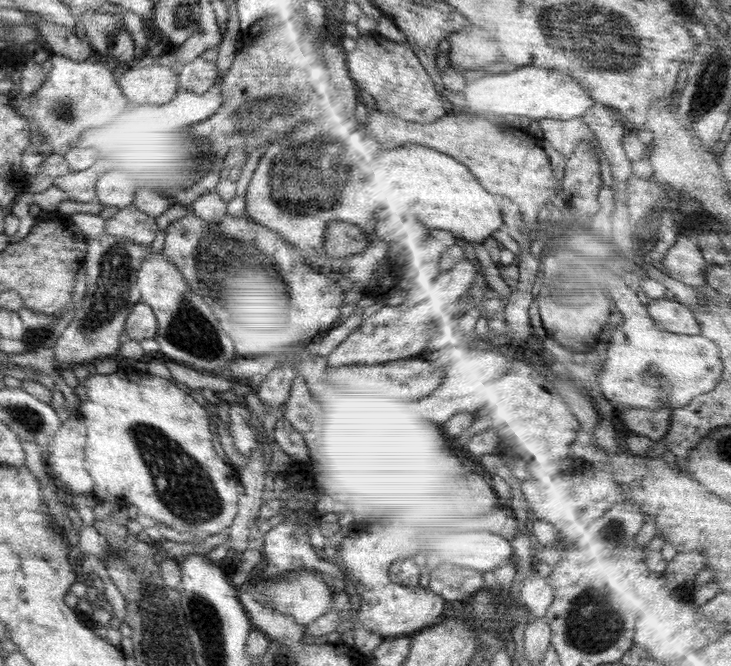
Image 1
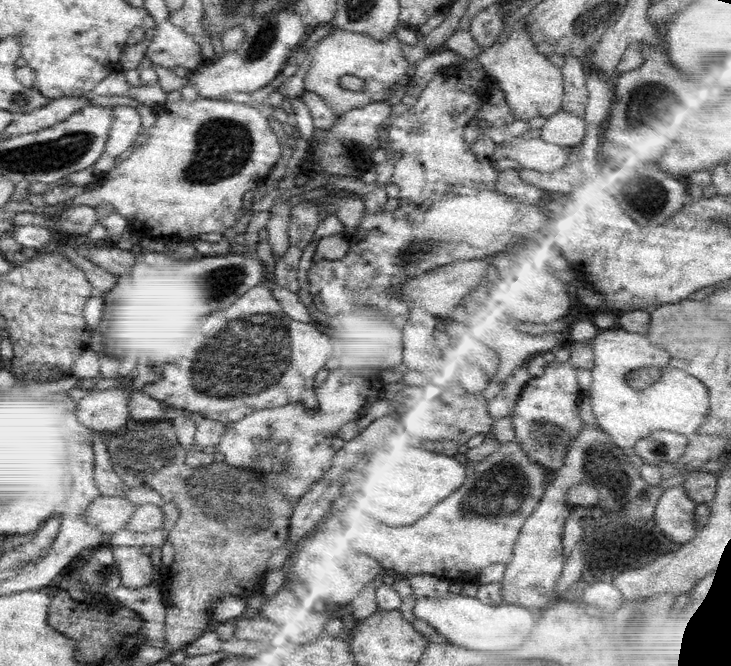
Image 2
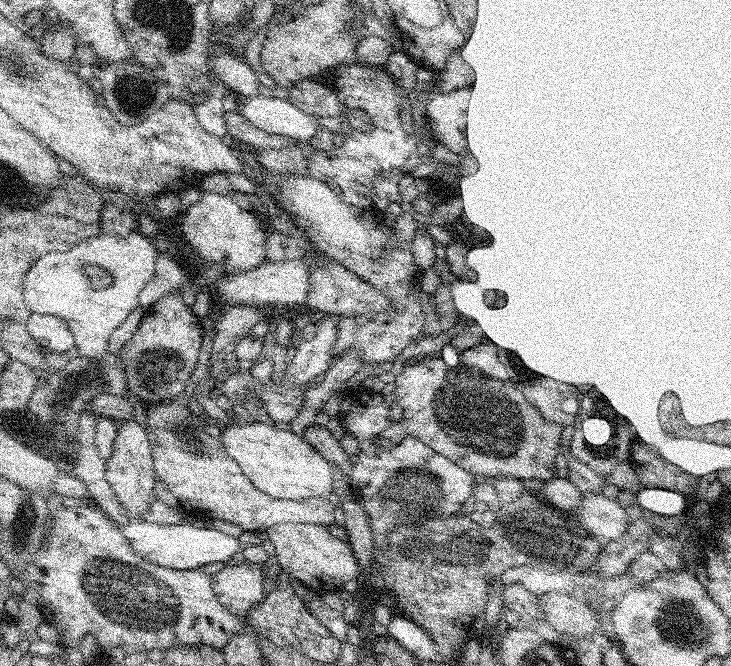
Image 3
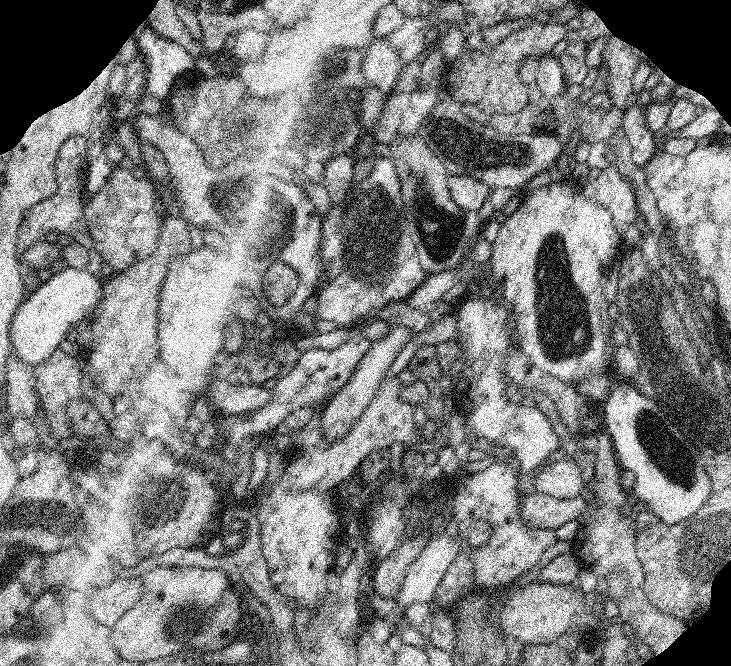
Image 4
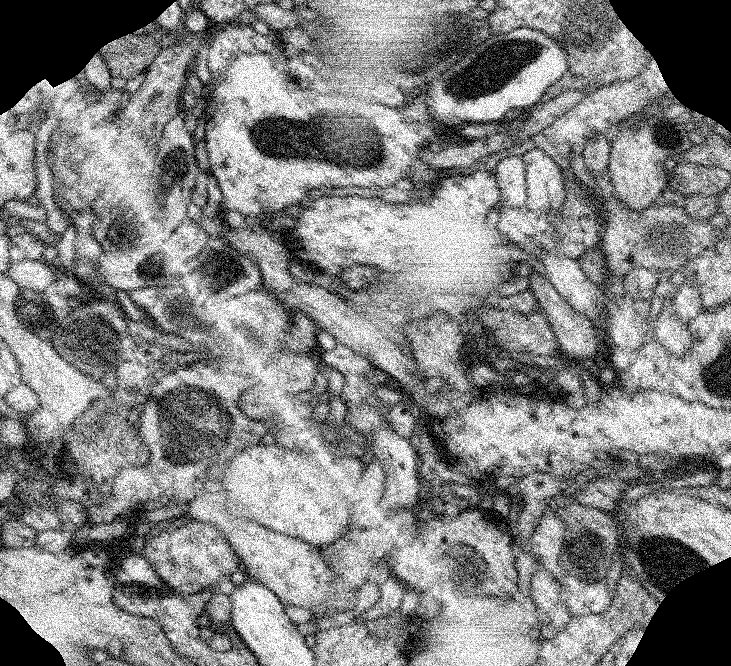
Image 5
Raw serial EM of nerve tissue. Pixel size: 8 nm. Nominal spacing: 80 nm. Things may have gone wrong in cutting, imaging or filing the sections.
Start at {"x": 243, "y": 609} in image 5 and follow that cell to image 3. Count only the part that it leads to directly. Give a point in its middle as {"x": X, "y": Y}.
{"x": 182, "y": 546}

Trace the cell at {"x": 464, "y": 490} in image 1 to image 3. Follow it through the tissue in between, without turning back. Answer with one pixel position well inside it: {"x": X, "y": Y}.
{"x": 294, "y": 159}

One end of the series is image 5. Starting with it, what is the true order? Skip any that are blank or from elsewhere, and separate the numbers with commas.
5, 4, 1, 3, 2

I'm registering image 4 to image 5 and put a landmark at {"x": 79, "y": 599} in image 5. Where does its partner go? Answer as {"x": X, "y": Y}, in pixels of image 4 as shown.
{"x": 68, "y": 111}

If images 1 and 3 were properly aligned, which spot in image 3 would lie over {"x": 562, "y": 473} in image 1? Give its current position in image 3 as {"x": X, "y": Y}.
{"x": 191, "y": 171}

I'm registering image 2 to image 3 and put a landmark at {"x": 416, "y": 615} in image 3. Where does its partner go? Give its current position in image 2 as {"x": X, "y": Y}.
{"x": 222, "y": 582}

